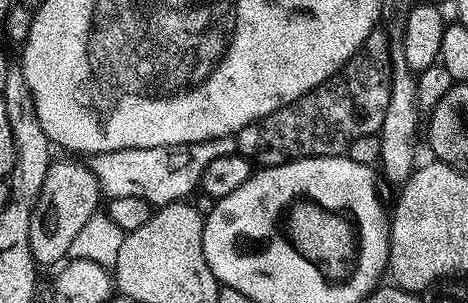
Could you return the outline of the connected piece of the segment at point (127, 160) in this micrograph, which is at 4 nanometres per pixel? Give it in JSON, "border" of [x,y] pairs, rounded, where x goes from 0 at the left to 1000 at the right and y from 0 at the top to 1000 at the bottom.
{"border":[[[476,446],[464,459],[391,472],[370,485],[220,498],[194,515],[192,554],[216,634],[231,657],[301,644],[314,670],[348,677],[400,660],[427,617],[427,591],[436,581],[449,531],[466,531],[466,518],[500,508],[506,508],[502,455]]]}

